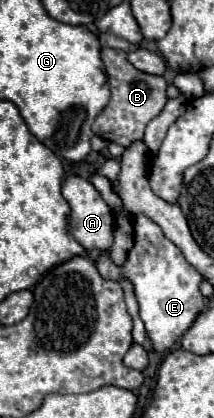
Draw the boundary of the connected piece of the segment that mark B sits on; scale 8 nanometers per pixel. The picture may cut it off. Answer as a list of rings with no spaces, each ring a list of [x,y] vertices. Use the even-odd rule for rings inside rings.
[[[103,48],[101,58],[105,64],[105,72],[111,84],[111,100],[107,108],[97,116],[93,122],[93,132],[109,142],[129,146],[137,140],[143,140],[145,126],[159,116],[163,106],[167,104],[167,82],[163,76],[153,76],[139,72],[133,64],[129,64],[127,56],[123,50],[113,50],[113,48]]]

